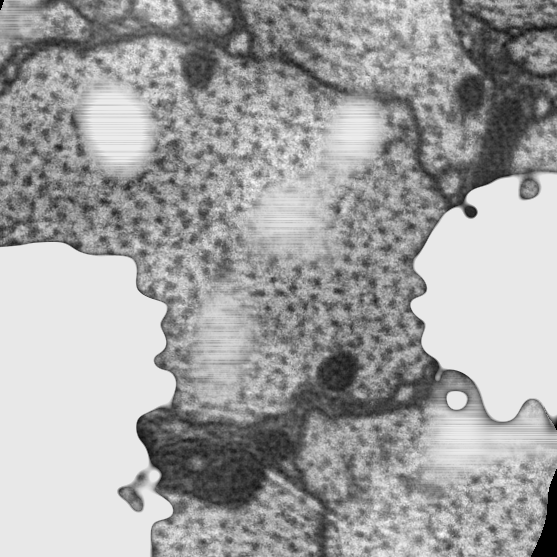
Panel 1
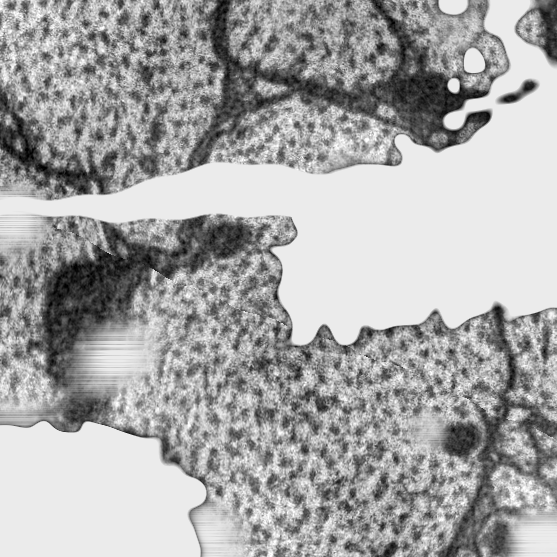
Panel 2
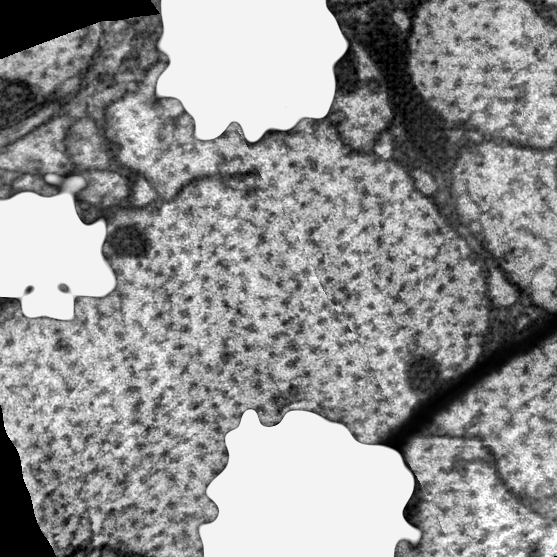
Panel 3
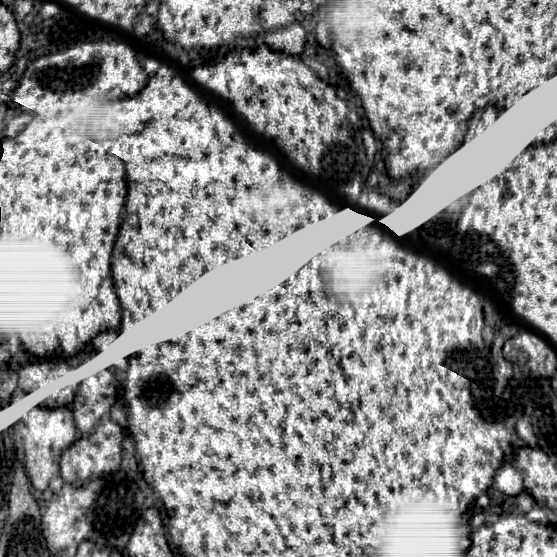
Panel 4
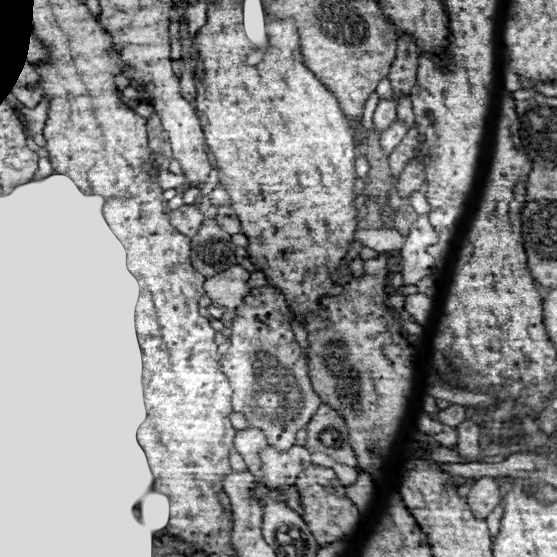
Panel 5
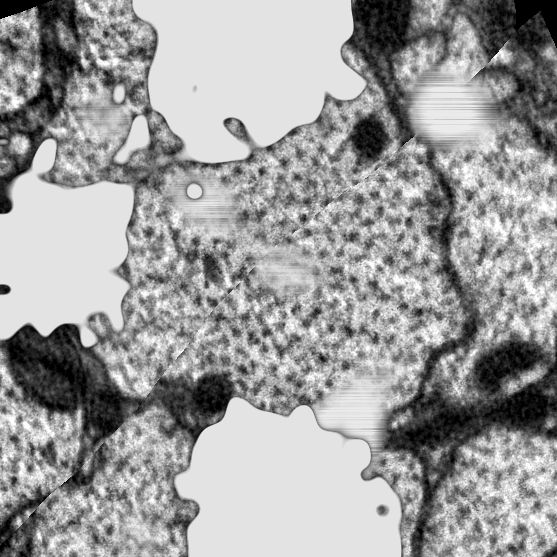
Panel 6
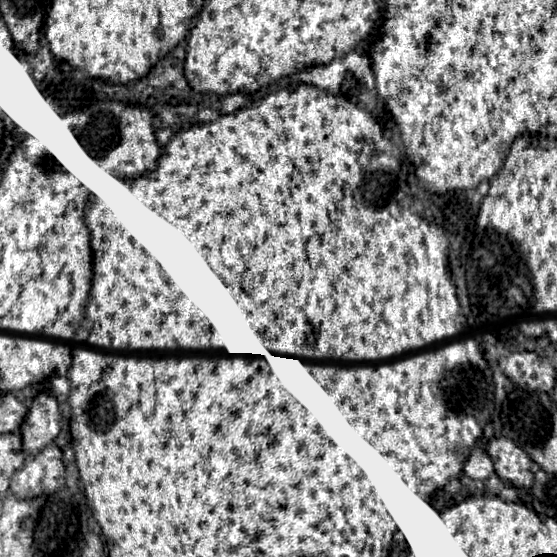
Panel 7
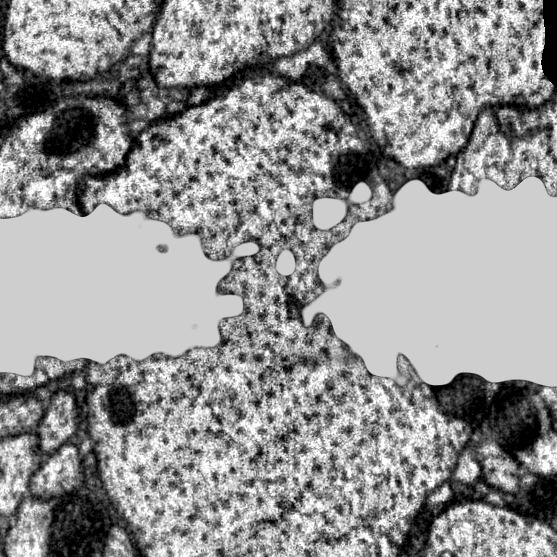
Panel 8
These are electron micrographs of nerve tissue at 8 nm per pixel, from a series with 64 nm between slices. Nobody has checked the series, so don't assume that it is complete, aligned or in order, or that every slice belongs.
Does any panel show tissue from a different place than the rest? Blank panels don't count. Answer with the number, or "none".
5

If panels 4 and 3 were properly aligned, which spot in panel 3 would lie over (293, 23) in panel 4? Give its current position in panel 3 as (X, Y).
(520, 290)

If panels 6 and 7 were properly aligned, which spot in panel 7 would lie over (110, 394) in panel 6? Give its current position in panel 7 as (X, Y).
(446, 233)

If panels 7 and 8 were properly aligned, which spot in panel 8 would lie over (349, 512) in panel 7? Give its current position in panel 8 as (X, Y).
(363, 498)

